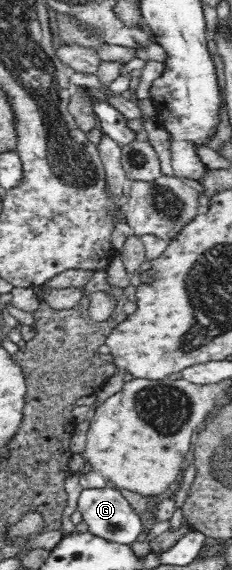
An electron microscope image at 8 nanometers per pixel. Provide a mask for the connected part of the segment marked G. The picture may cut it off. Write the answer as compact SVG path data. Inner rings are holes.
M114 487L82 489L78 498L77 510L81 512L82 519L89 526L89 531L99 538L119 544L133 544L137 537L143 533L143 525L137 513L129 506L127 498L115 490Z

